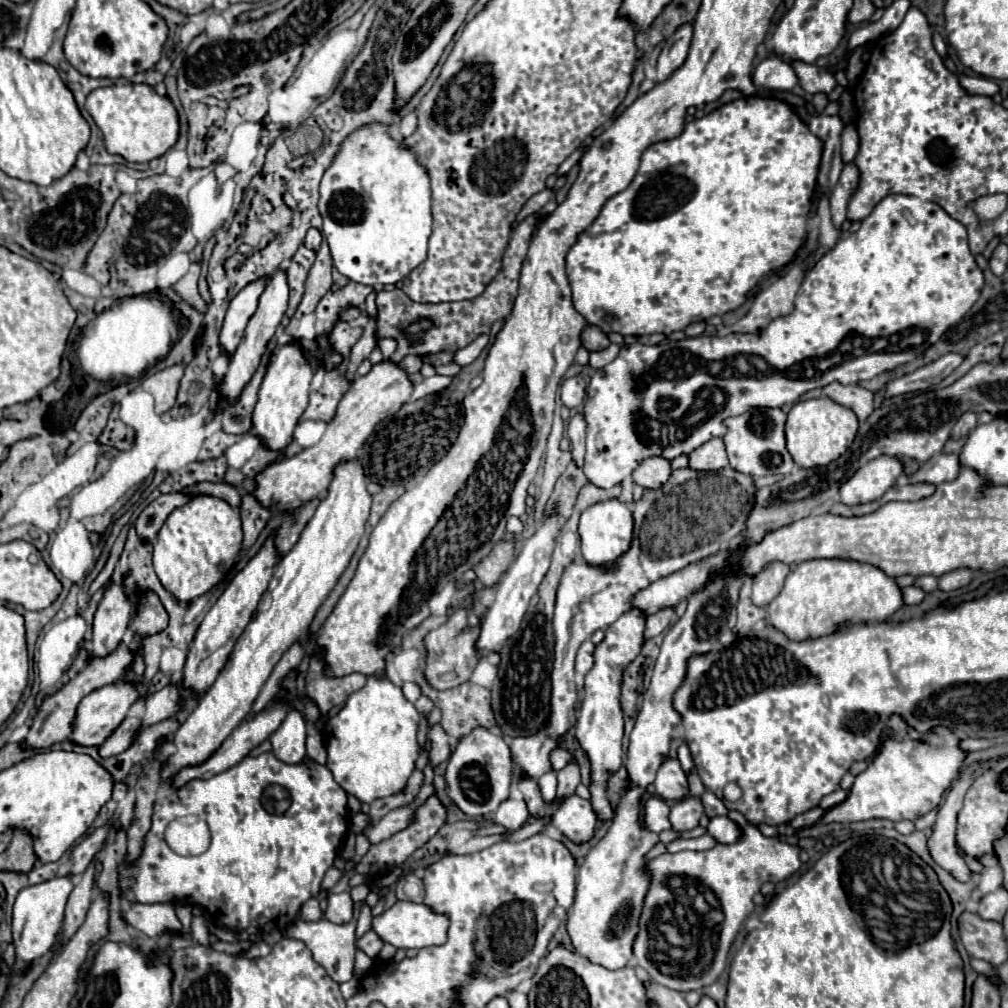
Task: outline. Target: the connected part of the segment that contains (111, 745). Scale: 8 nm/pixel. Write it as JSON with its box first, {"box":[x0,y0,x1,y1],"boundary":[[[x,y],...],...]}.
{"box":[99,717,139,757],"boundary":[[[125,717],[121,721],[121,725],[117,727],[117,731],[113,731],[113,735],[109,735],[109,739],[105,739],[105,743],[99,745],[99,755],[113,757],[113,755],[123,753],[133,743],[133,735],[135,735],[137,727],[139,727],[137,717]]]}

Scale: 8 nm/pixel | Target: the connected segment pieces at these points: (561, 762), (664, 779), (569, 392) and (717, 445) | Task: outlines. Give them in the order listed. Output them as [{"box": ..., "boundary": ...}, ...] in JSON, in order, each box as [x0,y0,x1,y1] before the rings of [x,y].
[{"box":[551,747,573,771],"boundary":[[[555,747],[555,749],[551,751],[551,765],[553,765],[553,769],[555,769],[555,771],[563,769],[569,761],[573,761],[573,755],[571,755],[567,749]]]},{"box":[655,757,687,799],"boundary":[[[663,757],[657,777],[655,777],[655,789],[663,799],[683,799],[687,795],[687,775],[681,769],[679,761],[673,757]]]},{"box":[561,375,587,409],"boundary":[[[581,375],[563,381],[563,385],[561,385],[561,401],[569,409],[579,407],[583,403],[583,399],[585,399],[585,387],[587,387],[587,383],[583,381]]]},{"box":[689,439,729,471],"boundary":[[[711,439],[689,455],[689,467],[695,471],[719,471],[727,465],[729,461],[721,439]]]}]

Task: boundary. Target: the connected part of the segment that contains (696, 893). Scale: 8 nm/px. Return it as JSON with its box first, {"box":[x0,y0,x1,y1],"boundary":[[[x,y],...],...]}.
{"box":[633,810,801,993],"boundary":[[[730,810],[728,817],[741,829],[741,837],[733,845],[717,843],[713,849],[707,851],[665,853],[649,861],[647,865],[647,873],[651,875],[651,887],[645,897],[643,913],[639,919],[641,931],[635,939],[633,951],[639,967],[643,967],[655,983],[661,983],[681,993],[687,993],[691,989],[703,989],[717,981],[717,977],[725,969],[727,953],[733,939],[737,937],[747,913],[753,911],[753,895],[759,893],[765,881],[783,881],[801,867],[799,847],[783,843],[775,837],[763,837],[763,833],[755,825],[749,825],[749,821],[738,811]]]}

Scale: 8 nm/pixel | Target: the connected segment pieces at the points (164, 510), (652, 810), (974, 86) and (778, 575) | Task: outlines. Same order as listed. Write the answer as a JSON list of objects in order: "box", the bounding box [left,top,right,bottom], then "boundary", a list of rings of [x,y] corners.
[{"box":[135,493,193,541],"boundary":[[[167,493],[167,495],[161,495],[157,497],[153,503],[149,503],[137,517],[135,521],[135,529],[137,529],[137,535],[141,541],[155,541],[161,525],[165,523],[167,515],[175,509],[175,507],[181,507],[185,503],[189,503],[193,499],[193,495],[189,493]]]},{"box":[645,799,671,833],"boundary":[[[649,799],[645,803],[645,827],[649,831],[655,831],[655,833],[661,833],[665,829],[671,829],[671,823],[669,823],[669,807],[663,799]]]},{"box":[959,75,999,97],"boundary":[[[961,75],[959,81],[973,95],[987,95],[987,97],[991,97],[991,95],[995,95],[999,91],[997,83],[987,79],[987,77],[967,77],[967,75]]]},{"box":[753,563,789,607],"boundary":[[[769,563],[757,577],[753,577],[753,603],[757,607],[767,607],[779,595],[787,573],[789,567],[785,563]]]}]

